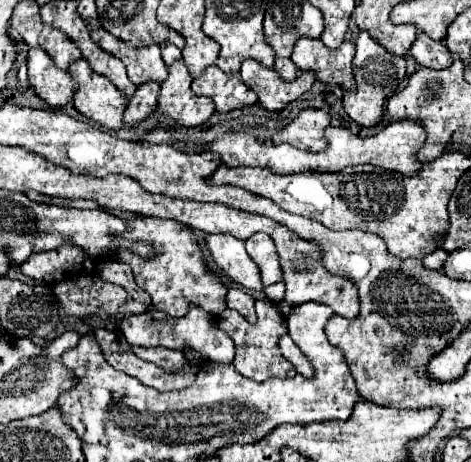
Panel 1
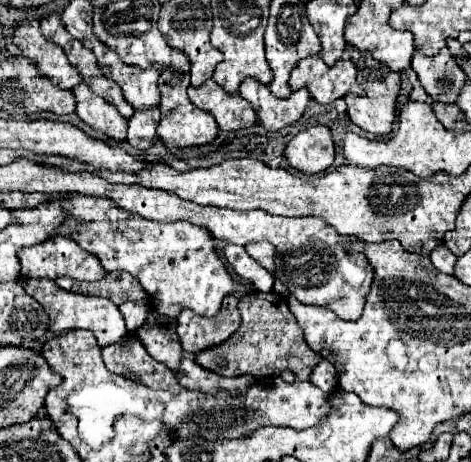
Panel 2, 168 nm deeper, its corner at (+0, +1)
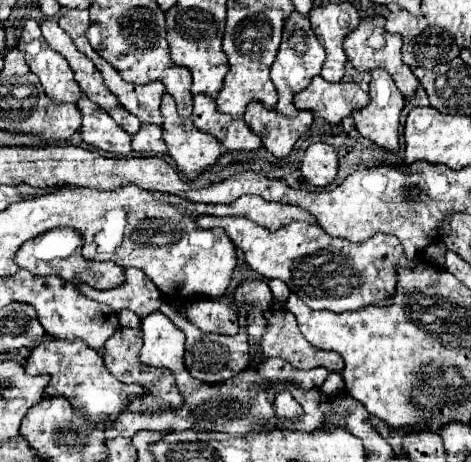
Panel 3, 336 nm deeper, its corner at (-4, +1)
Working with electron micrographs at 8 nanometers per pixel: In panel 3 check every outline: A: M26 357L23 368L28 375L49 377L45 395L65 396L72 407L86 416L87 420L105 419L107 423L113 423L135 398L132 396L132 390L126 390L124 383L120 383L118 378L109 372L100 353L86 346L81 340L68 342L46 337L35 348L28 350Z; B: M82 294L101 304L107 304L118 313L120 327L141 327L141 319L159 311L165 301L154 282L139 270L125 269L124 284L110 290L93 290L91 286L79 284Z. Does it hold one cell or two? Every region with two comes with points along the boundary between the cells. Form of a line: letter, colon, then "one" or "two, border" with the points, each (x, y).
A: one
B: two, border (117, 312), (120, 309), (131, 309), (141, 318)

